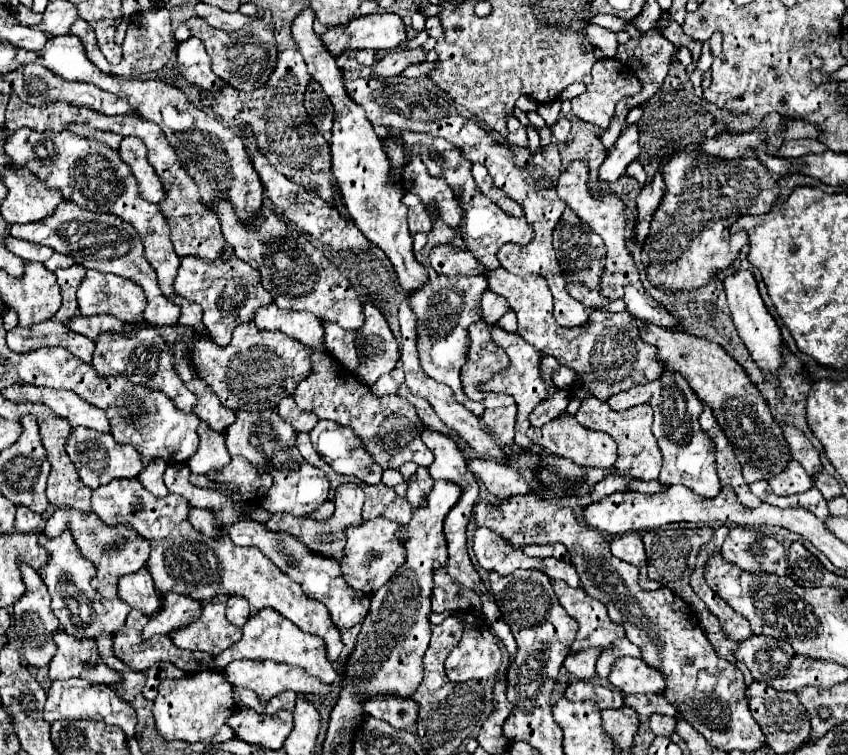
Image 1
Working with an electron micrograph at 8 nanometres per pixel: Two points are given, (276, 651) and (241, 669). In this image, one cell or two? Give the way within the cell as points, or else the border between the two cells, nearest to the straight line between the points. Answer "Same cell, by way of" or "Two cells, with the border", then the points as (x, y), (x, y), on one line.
Two cells, with the border (221, 671), (234, 660), (272, 661), (288, 665), (289, 667), (304, 669), (306, 674), (309, 674), (311, 677), (317, 678), (324, 684), (333, 686)

